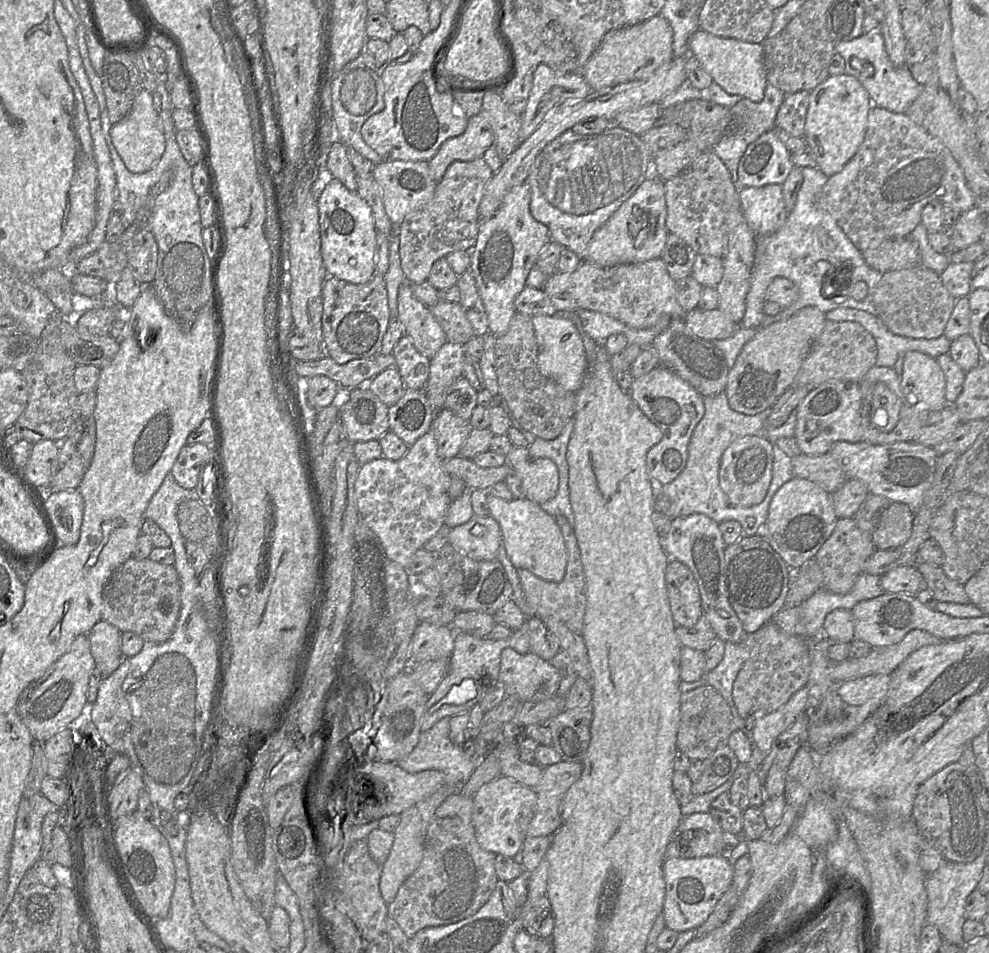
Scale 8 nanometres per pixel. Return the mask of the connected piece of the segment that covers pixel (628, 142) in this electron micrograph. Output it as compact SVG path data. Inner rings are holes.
M614 123L594 134L581 135L567 130L541 151L530 169L526 179L531 192L530 212L536 221L547 227L551 241L573 251L583 261L595 231L648 180L646 171L652 159L654 154L640 136Z

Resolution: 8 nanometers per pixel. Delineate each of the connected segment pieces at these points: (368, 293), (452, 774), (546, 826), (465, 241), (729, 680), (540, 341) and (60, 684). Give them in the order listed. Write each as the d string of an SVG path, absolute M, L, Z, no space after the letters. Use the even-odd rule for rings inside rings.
M375 273L369 282L353 284L328 276L322 288L322 331L325 352L339 364L368 358L380 351L390 322L384 275Z
M450 717L439 720L427 731L421 731L415 748L398 765L409 773L425 770L437 770L446 775L447 784L464 784L472 775L480 760L483 758L468 757L462 750L462 745L453 743L450 739Z
M564 760L544 768L540 782L534 787L537 803L527 837L552 836L561 826L562 801L582 772L582 762Z
M483 157L472 161L454 161L437 182L433 198L409 213L400 224L400 260L407 282L428 280L434 262L454 251L470 251L474 246L480 216L478 207L485 185L493 175Z
M760 630L751 635L746 635L738 643L725 642L723 659L714 669L707 672L697 681L686 682L681 680L679 684L679 689L682 693L707 684L714 687L728 703L738 729L745 732L750 740L751 725L741 717L734 703L733 684L744 663L748 660L756 640L760 638L759 632Z
M561 314L533 316L532 324L538 346L537 367L540 373L566 391L576 393L588 370L588 359L579 331L569 318Z
M81 634L74 639L68 652L51 665L42 677L22 691L16 710L33 739L45 743L81 715L86 705L89 677L94 667L88 635Z

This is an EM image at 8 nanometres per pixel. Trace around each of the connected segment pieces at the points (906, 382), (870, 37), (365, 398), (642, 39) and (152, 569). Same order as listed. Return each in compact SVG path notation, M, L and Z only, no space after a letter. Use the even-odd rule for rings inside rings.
M905 353L901 387L908 404L920 404L929 411L940 411L948 403L944 374L937 360L924 353Z
M879 30L862 34L851 41L835 42L834 50L844 59L844 74L857 78L867 91L873 105L877 107L895 113L905 113L922 92L923 85L915 81L906 65L896 67L890 61L884 46L883 35ZM854 57L866 61L861 70L852 67L851 60Z
M367 386L351 389L349 399L340 408L339 414L351 443L379 440L390 431L388 406Z
M660 15L636 25L613 29L603 37L580 72L592 91L621 83L645 80L672 60L672 41L672 27Z
M150 558L125 561L111 576L103 590L102 619L120 632L133 632L145 642L168 640L180 611L180 581L174 565L162 565Z

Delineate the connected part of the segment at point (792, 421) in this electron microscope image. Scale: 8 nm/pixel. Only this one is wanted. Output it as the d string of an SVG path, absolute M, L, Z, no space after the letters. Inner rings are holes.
M726 392L716 396L703 397L705 413L695 427L688 446L688 459L683 471L671 482L662 486L663 493L669 498L671 506L668 510L670 519L686 517L691 514L704 514L721 523L726 520L738 521L744 536L762 535L768 518L770 502L778 489L786 482L796 477L793 472L791 458L776 444L780 438L793 437L795 433L797 414L794 410L787 421L780 427L765 430L765 422L771 414L768 408L756 415L745 415L734 411L728 402ZM752 435L767 438L773 445L772 480L764 500L755 506L742 507L732 505L719 485L719 467L721 457L728 446L736 439Z

